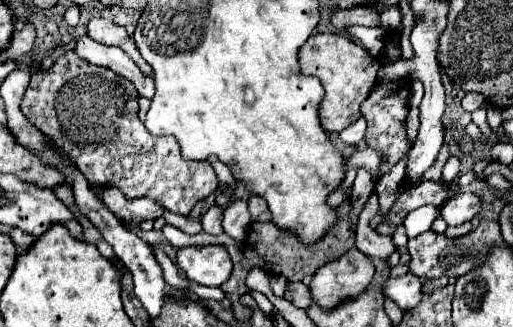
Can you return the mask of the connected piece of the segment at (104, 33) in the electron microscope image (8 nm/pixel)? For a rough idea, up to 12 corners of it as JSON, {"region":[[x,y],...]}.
{"region":[[103,17],[87,23],[87,35],[103,45],[115,45],[139,65],[145,75],[153,69],[141,57],[125,27]]}

